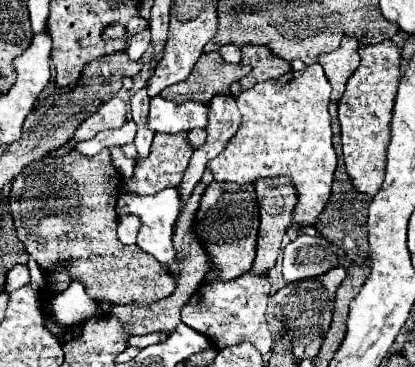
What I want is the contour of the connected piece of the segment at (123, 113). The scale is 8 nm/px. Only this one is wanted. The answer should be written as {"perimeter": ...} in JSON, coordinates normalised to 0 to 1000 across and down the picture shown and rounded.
{"perimeter":[[[287,264],[258,270],[214,324],[205,324],[205,330],[190,341],[190,351],[181,357],[181,373],[176,373],[161,395],[152,395],[147,406],[137,406],[133,417],[137,417],[142,428],[152,428],[157,417],[176,411],[176,395],[190,390],[195,379],[219,379],[219,373],[229,373],[239,357],[253,357],[253,351],[287,351],[292,341],[301,341],[306,308],[311,308],[311,297],[306,297],[306,281],[301,281],[301,275],[292,275]]]}

